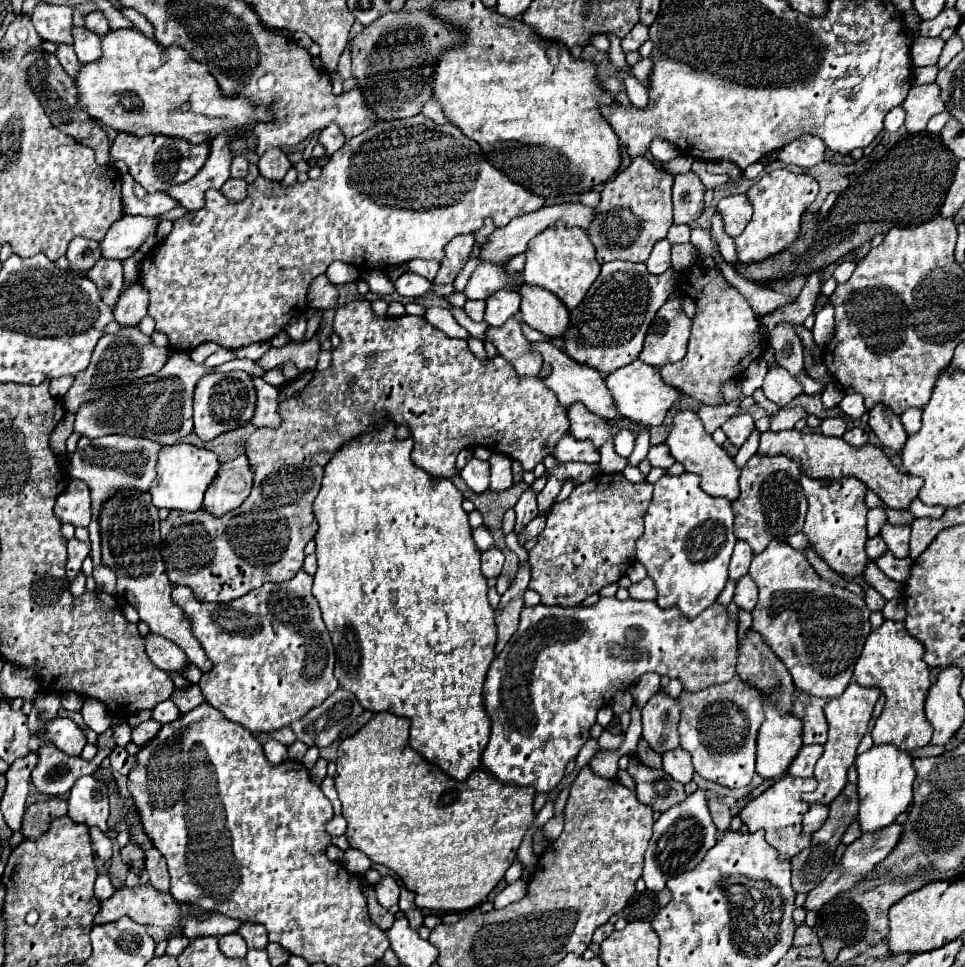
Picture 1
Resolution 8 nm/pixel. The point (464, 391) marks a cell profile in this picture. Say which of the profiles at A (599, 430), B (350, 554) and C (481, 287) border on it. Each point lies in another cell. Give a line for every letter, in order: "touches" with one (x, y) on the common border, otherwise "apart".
A: touches (568, 420)
B: touches (330, 460)
C: apart

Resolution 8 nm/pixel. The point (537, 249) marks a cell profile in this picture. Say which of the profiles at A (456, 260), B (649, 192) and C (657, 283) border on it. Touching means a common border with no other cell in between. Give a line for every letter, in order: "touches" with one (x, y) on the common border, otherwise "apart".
A: apart
B: touches (594, 247)
C: touches (588, 289)

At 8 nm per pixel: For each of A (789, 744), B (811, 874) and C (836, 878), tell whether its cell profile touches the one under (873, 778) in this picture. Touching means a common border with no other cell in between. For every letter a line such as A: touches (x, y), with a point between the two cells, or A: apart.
A: apart
B: touches (858, 801)
C: touches (879, 830)

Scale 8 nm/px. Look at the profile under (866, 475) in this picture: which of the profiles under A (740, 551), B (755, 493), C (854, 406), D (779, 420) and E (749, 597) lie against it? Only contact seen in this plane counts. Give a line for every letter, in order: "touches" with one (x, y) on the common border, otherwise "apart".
A: apart
B: touches (786, 456)
C: apart
D: touches (780, 430)
E: apart

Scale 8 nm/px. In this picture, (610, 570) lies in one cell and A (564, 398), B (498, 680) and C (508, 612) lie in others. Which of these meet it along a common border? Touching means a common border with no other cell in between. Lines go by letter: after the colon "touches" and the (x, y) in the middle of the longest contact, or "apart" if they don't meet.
A: apart
B: touches (560, 606)
C: touches (530, 573)

